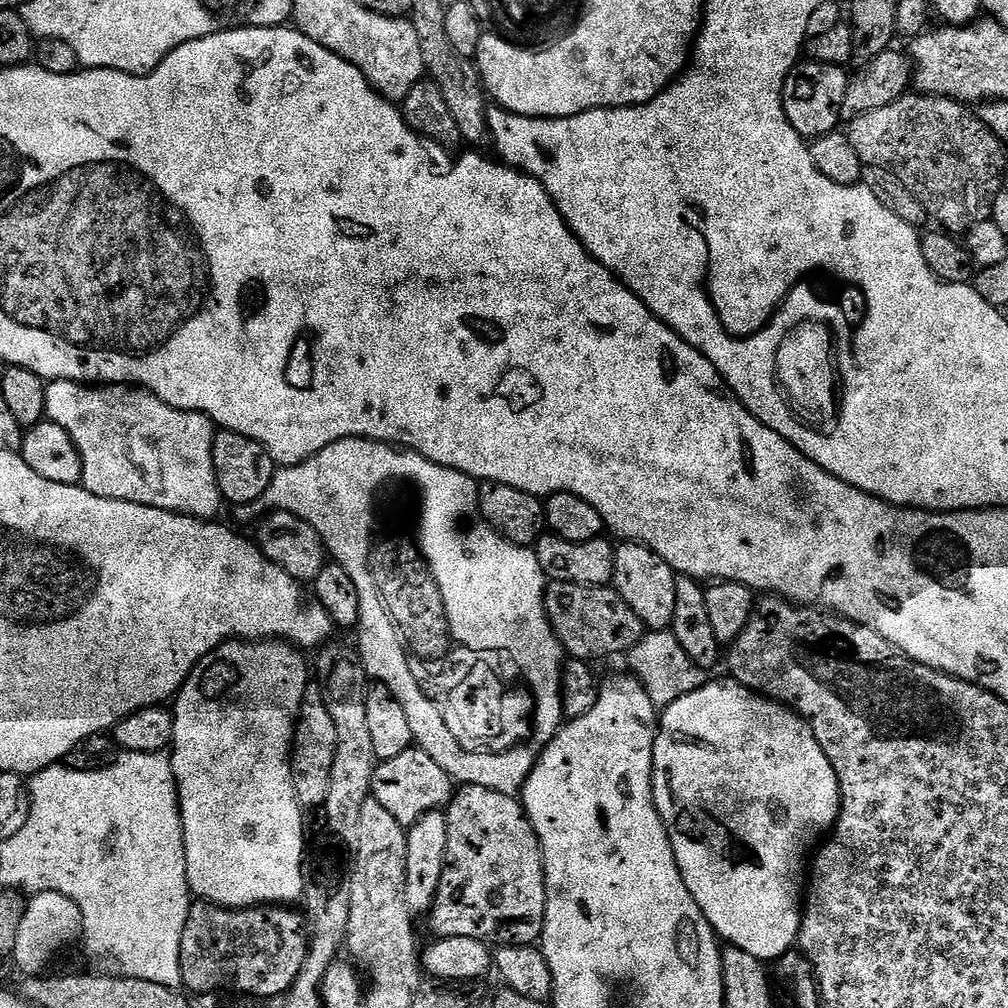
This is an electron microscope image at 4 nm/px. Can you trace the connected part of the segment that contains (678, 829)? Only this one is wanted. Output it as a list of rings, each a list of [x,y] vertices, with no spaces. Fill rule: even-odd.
[[[709,679],[701,688],[678,698],[663,709],[656,729],[656,741],[652,747],[652,797],[668,831],[668,841],[672,844],[678,870],[684,879],[686,890],[698,902],[702,914],[712,923],[713,929],[721,941],[733,948],[746,950],[754,959],[761,962],[779,961],[780,957],[793,951],[800,935],[800,918],[802,915],[802,889],[806,884],[806,869],[810,864],[808,851],[817,847],[816,839],[823,837],[836,823],[840,815],[840,783],[836,777],[830,758],[822,750],[814,730],[791,708],[779,704],[777,700],[753,692],[737,680]]]

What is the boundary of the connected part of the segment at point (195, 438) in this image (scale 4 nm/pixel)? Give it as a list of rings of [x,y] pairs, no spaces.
[[[54,380],[44,390],[47,419],[70,434],[82,462],[82,486],[98,498],[134,502],[151,508],[211,521],[220,512],[222,497],[214,474],[212,443],[217,434],[203,412],[183,412],[139,386],[89,386],[73,380]]]

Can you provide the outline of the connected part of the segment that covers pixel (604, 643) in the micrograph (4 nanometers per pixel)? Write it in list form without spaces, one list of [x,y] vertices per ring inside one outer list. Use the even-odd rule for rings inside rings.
[[[549,583],[544,594],[544,608],[565,653],[574,660],[597,662],[603,656],[627,654],[646,635],[638,614],[608,586],[591,588],[585,584]]]

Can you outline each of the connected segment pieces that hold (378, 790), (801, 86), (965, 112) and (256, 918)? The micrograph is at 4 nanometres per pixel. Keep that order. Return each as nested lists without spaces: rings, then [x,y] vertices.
[[[419,746],[406,749],[402,754],[398,754],[398,758],[379,761],[373,770],[371,799],[382,802],[382,806],[386,806],[387,812],[405,826],[416,824],[427,812],[447,809],[448,805],[452,803],[453,795],[452,776],[446,774],[446,770],[442,770],[442,766],[438,766],[438,762],[434,762],[434,758],[430,758],[430,754],[423,752]]]
[[[797,63],[792,73],[784,79],[786,118],[800,136],[805,138],[829,136],[842,124],[839,111],[842,110],[843,99],[846,98],[849,73],[839,64],[804,63]]]
[[[907,94],[900,100],[894,101],[893,104],[885,106],[880,110],[870,110],[869,113],[862,114],[857,120],[847,125],[846,135],[850,146],[854,146],[854,150],[858,154],[861,165],[870,168],[881,168],[887,172],[892,172],[898,178],[898,182],[902,182],[902,186],[906,186],[906,190],[910,190],[910,194],[914,194],[914,198],[918,198],[918,202],[928,212],[929,217],[933,221],[937,220],[939,227],[948,234],[966,234],[973,226],[979,224],[992,211],[992,199],[996,193],[1001,191],[1000,175],[1004,172],[1004,148],[1005,141],[1000,140],[995,134],[981,122],[979,115],[971,107],[965,106],[959,100],[948,100],[945,96],[929,96],[927,94]]]
[[[193,903],[180,943],[183,987],[192,994],[241,992],[244,996],[283,997],[295,982],[308,952],[306,920],[294,909],[224,908],[220,904]]]

